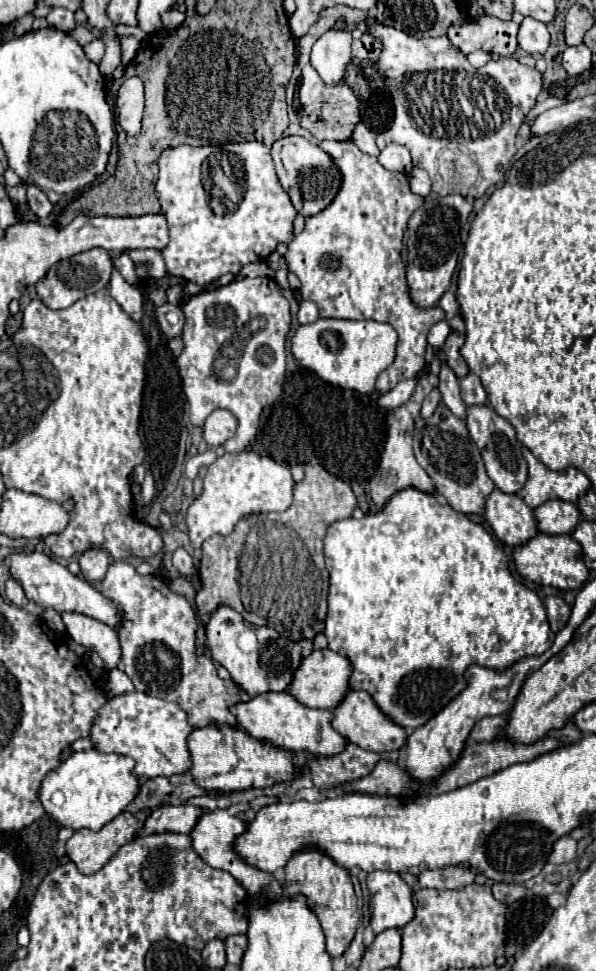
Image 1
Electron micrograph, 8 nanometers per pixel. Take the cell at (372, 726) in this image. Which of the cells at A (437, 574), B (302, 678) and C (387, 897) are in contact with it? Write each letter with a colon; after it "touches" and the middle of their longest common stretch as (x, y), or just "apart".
A: touches (380, 708)
B: touches (342, 700)
C: apart

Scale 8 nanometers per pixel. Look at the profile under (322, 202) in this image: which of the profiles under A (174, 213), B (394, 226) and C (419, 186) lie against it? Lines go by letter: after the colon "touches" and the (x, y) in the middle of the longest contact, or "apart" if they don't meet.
A: touches (280, 184)
B: touches (340, 179)
C: apart

